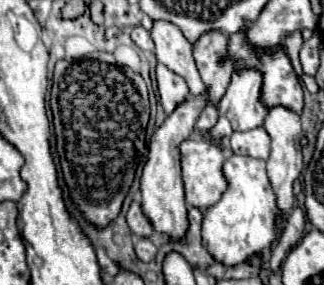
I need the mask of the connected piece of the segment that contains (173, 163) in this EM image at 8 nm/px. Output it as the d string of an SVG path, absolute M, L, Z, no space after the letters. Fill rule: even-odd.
M206 95L190 97L190 99L186 99L186 103L182 103L182 107L176 107L176 111L166 117L164 125L150 139L148 161L146 161L142 177L140 177L144 215L152 223L154 231L164 233L176 241L184 239L188 233L188 211L184 205L184 187L182 187L182 177L180 177L178 145L192 135L194 123L196 123L196 119L198 119L198 115L206 103L208 103Z

